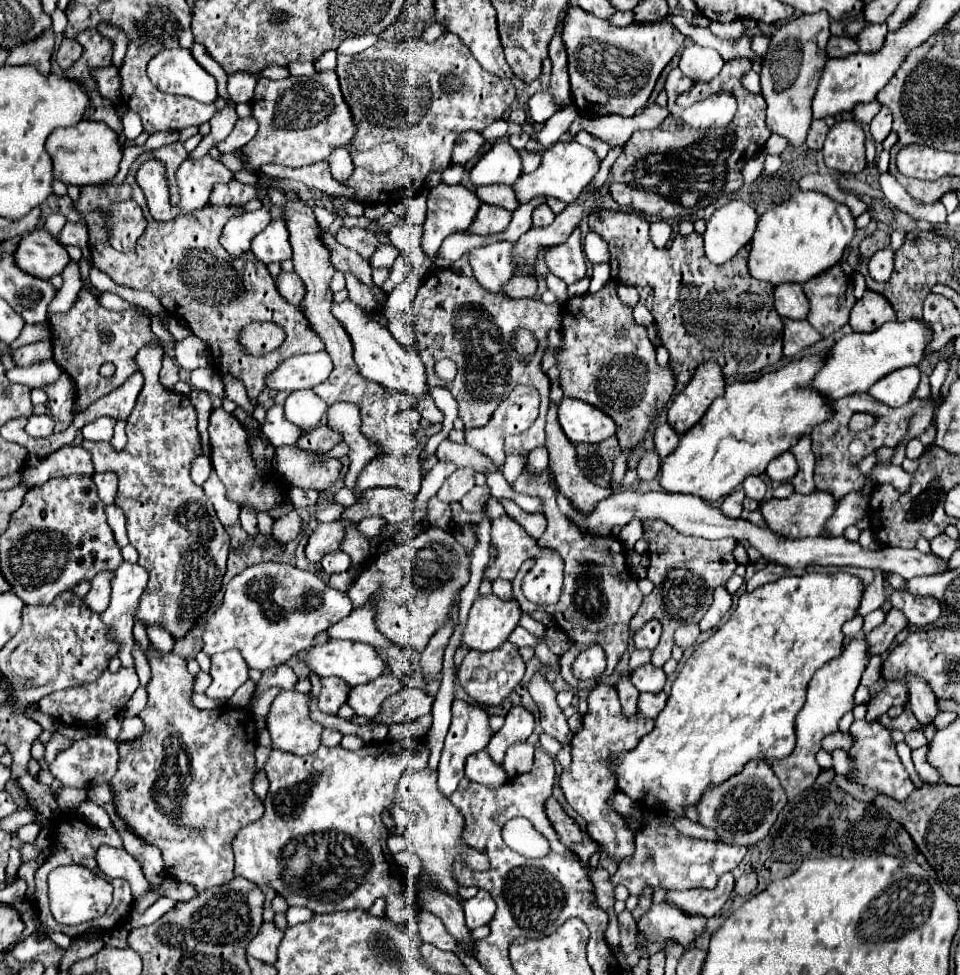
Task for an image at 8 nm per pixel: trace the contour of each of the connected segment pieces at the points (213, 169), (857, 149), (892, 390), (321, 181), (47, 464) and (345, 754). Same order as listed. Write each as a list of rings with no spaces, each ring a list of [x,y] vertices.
[[[203,156],[199,160],[185,160],[177,170],[177,184],[181,192],[179,206],[173,208],[173,214],[179,210],[197,210],[209,202],[211,190],[215,184],[231,182],[235,176],[219,160]]]
[[[855,120],[835,122],[823,146],[825,164],[845,174],[857,174],[865,168],[865,132]]]
[[[905,366],[903,370],[895,370],[887,374],[887,378],[875,382],[869,394],[891,408],[905,406],[909,400],[913,400],[915,390],[919,386],[919,378],[921,372],[917,366]]]
[[[315,162],[309,166],[301,166],[301,168],[285,168],[285,166],[277,166],[277,164],[265,164],[261,166],[261,172],[277,176],[277,178],[293,178],[299,180],[303,184],[307,184],[309,188],[317,188],[321,192],[329,195],[342,194],[347,199],[353,198],[353,190],[341,186],[337,180],[333,180],[329,176],[329,162]]]
[[[63,446],[53,452],[37,466],[29,466],[21,474],[21,484],[27,488],[43,486],[47,480],[55,476],[93,476],[93,460],[91,454],[83,446]]]
[[[415,738],[415,742],[385,740],[383,744],[367,744],[355,752],[341,746],[321,746],[307,756],[295,756],[273,748],[265,764],[271,784],[271,794],[267,794],[263,802],[265,814],[241,828],[233,840],[235,874],[257,886],[267,884],[279,892],[289,906],[307,906],[315,914],[357,908],[369,910],[373,902],[383,896],[387,900],[385,918],[391,918],[395,924],[407,924],[419,914],[419,898],[413,890],[405,892],[405,878],[387,848],[389,830],[381,822],[381,810],[391,806],[401,774],[405,770],[423,770],[427,760],[429,746],[421,738]]]

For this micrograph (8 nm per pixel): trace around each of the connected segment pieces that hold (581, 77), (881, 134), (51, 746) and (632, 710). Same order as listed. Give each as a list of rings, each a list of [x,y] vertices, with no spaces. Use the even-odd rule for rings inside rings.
[[[571,4],[565,10],[561,36],[569,56],[573,104],[589,118],[605,114],[633,116],[641,112],[655,88],[659,74],[687,38],[667,20],[619,28],[605,20],[597,20],[589,12]]]
[[[881,106],[879,114],[871,122],[871,134],[877,142],[883,142],[887,138],[887,134],[891,132],[891,122],[893,122],[891,112],[887,110],[887,106]]]
[[[54,733],[53,738],[45,745],[45,761],[50,764],[63,750],[71,746],[71,741],[59,733]]]
[[[621,678],[617,684],[617,692],[619,692],[619,700],[621,700],[621,710],[623,716],[635,716],[637,714],[637,696],[639,692],[635,690],[635,686],[631,686],[629,678]]]

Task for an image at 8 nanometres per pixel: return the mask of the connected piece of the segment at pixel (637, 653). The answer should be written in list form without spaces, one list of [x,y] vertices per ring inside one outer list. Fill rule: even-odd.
[[[633,650],[631,652],[631,660],[629,660],[629,668],[635,670],[641,664],[647,664],[651,660],[651,650]]]

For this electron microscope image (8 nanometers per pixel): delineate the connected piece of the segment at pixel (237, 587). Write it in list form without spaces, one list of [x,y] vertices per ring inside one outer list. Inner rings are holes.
[[[259,562],[249,566],[245,572],[229,582],[221,608],[207,620],[207,628],[203,632],[203,652],[213,656],[217,652],[227,652],[235,648],[243,654],[249,668],[275,668],[287,662],[297,652],[309,650],[317,634],[325,632],[329,626],[349,616],[351,610],[351,600],[343,592],[327,586],[317,574],[281,562]]]

